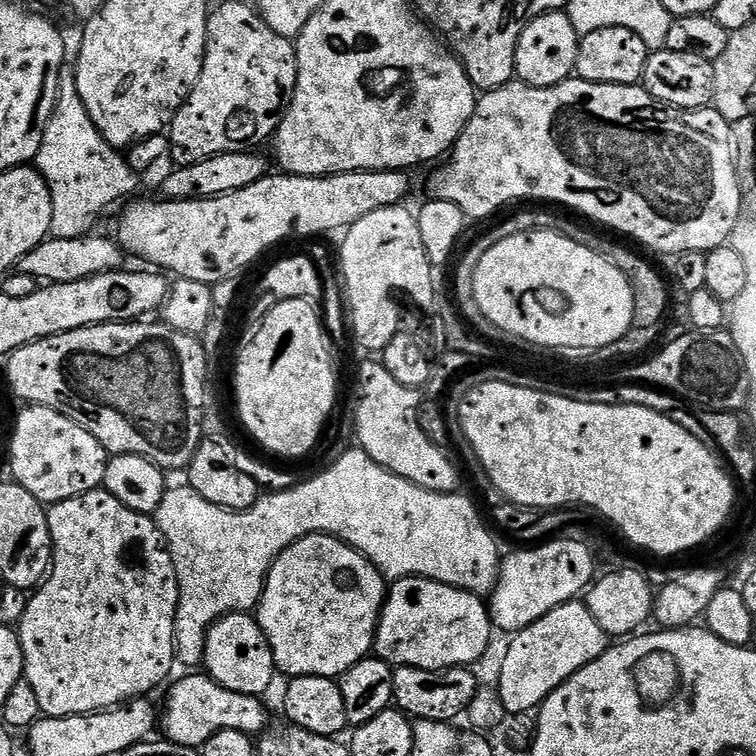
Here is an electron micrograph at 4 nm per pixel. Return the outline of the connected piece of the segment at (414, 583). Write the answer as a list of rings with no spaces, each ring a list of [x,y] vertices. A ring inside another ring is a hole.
[[[405,576],[387,589],[380,626],[376,630],[374,652],[396,668],[467,668],[475,665],[488,648],[494,627],[490,608],[479,595],[427,580],[424,576]]]

